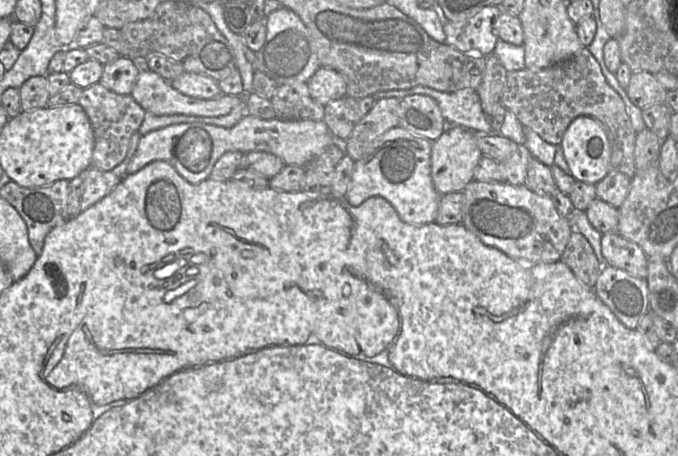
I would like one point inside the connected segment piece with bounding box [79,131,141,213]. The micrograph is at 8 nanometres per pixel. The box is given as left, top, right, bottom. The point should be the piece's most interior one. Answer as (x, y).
(98, 184)

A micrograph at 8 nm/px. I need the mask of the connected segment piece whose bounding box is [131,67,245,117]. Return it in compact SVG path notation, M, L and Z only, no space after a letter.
M141 67L134 83L131 96L145 110L146 113L158 116L175 114L204 117L225 116L245 100L245 94L242 96L222 94L221 96L213 99L198 99L184 95L176 90L169 81L162 78L157 73L149 70L147 67Z

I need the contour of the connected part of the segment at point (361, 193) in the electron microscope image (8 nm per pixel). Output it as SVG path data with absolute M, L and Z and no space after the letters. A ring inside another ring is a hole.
M400 126L391 128L374 143L368 155L355 162L345 199L352 206L359 206L371 197L382 197L407 224L435 222L442 195L435 189L431 176L432 144L430 140L413 135Z

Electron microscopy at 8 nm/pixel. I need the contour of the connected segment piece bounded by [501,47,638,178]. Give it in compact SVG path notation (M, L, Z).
M583 47L575 56L564 62L543 69L527 69L508 72L507 81L501 95L501 105L510 110L524 128L536 132L543 140L559 146L570 123L579 116L589 116L598 120L605 128L611 145L610 170L619 171L632 178L636 173L634 149L637 131L627 114L624 101L608 84L598 61L588 47Z

